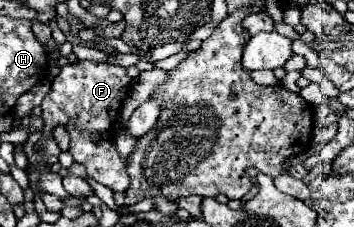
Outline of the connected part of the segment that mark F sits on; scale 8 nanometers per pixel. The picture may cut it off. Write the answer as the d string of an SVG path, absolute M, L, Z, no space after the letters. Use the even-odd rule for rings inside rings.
M76 61L62 67L58 77L52 81L50 93L42 101L42 119L46 123L60 123L60 117L84 117L84 125L64 125L70 135L68 153L76 163L88 169L88 175L98 183L114 189L126 191L130 177L126 173L126 159L120 157L116 143L112 141L112 125L118 119L118 111L128 97L132 87L132 77L126 69L112 63L96 61Z

